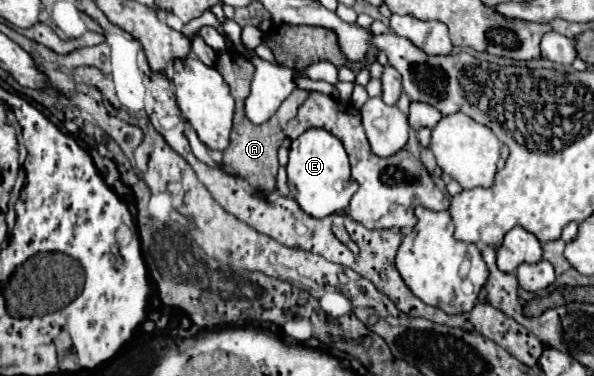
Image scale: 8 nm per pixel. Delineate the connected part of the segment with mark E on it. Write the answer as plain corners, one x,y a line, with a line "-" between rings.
310,128
292,140
288,158
288,182
294,186
294,198
300,208
314,218
342,212
348,208
350,198
358,190
358,182
352,180
348,154
342,142
324,128

